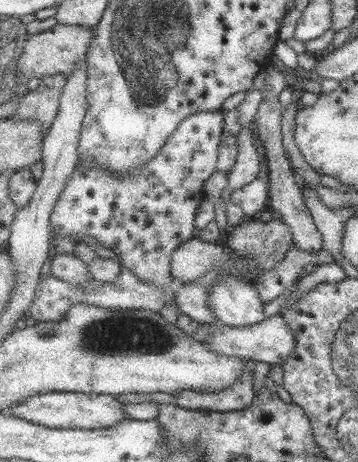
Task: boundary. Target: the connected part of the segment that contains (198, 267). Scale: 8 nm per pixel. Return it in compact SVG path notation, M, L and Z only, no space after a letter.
M198 236L188 242L182 244L180 248L174 250L172 257L171 273L175 280L182 283L199 282L207 274L208 270L212 270L214 266L217 266L219 272L224 270L230 270L234 274L246 274L252 272L252 263L242 258L242 255L238 255L232 251L232 248L225 245L223 241L219 242L203 242Z

